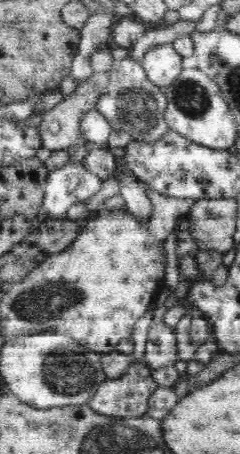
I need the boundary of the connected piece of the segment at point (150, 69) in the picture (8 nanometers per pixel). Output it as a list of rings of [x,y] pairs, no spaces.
[[[162,44],[150,49],[141,64],[149,80],[162,88],[176,81],[184,70],[182,57],[172,44]]]

